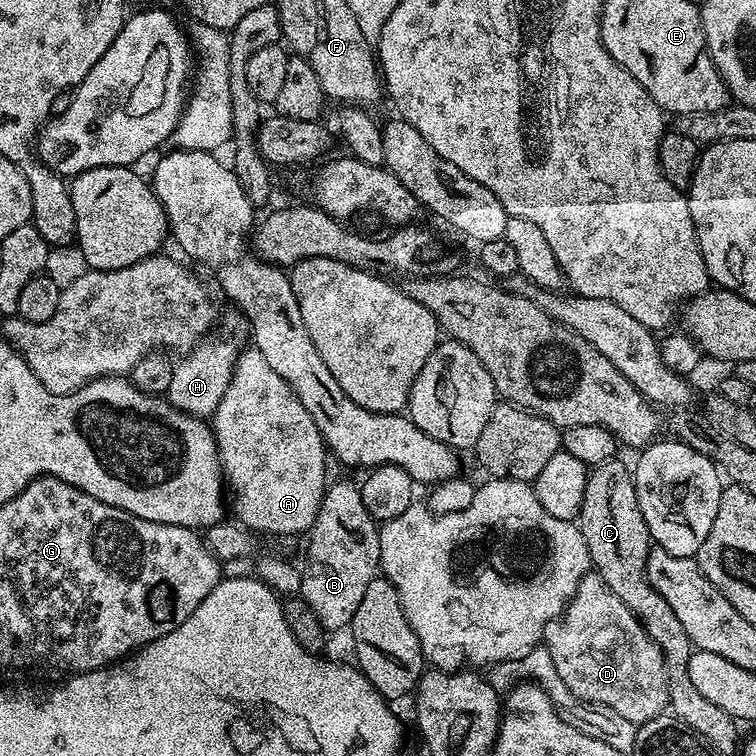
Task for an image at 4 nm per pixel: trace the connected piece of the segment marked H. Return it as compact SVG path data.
M239 310L231 311L225 316L223 313L215 331L191 349L181 359L185 359L181 364L177 363L173 367L166 398L179 412L185 412L188 416L210 418L218 410L218 402L222 402L222 394L228 389L241 351L250 340L248 320Z

